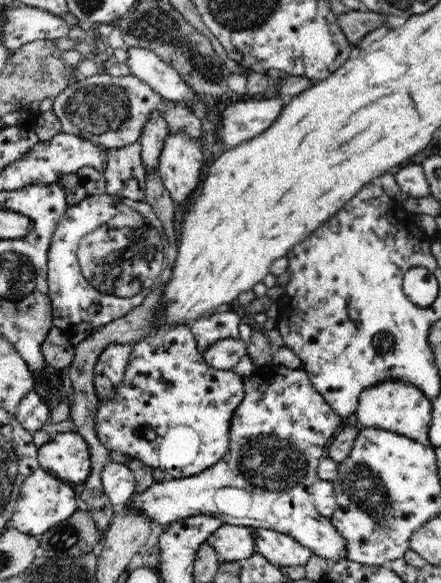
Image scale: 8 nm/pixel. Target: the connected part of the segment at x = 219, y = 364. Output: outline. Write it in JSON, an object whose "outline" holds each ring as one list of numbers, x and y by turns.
{"outline":[[240,338,217,340,201,350,205,362,213,368,231,370,239,363,239,359,247,354,247,345]]}

